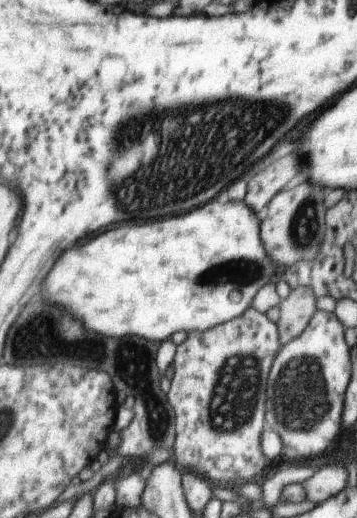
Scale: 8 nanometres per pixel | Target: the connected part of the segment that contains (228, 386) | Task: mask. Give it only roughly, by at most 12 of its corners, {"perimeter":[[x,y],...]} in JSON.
{"perimeter":[[255,308],[177,343],[173,461],[254,481],[277,326]]}

